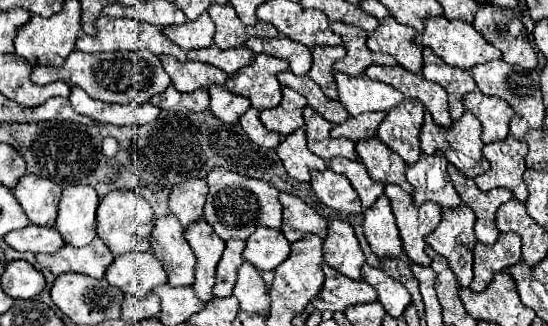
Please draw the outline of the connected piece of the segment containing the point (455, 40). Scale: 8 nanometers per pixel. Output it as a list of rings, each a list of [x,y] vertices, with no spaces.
[[[443,16],[439,18],[427,18],[425,20],[425,32],[417,36],[417,42],[431,48],[439,58],[443,58],[449,66],[457,66],[461,70],[471,70],[477,64],[485,64],[489,60],[499,60],[501,50],[491,46],[487,40],[483,40],[473,24],[461,22],[461,20],[447,20]]]

